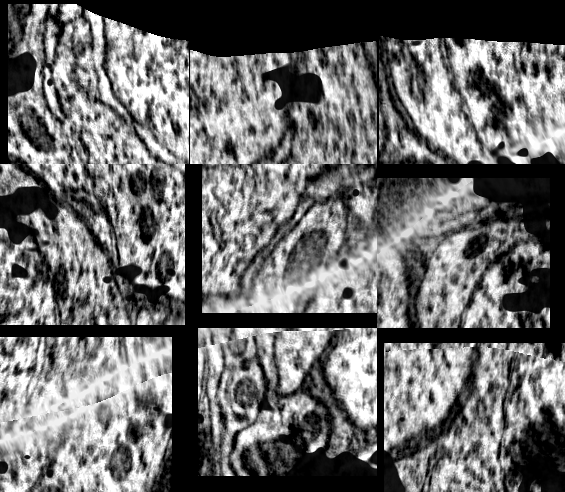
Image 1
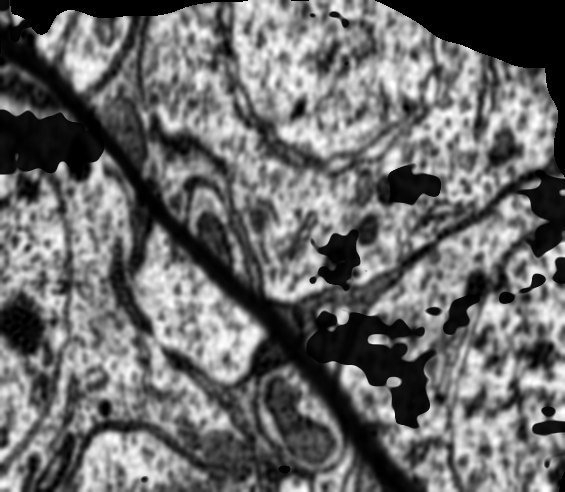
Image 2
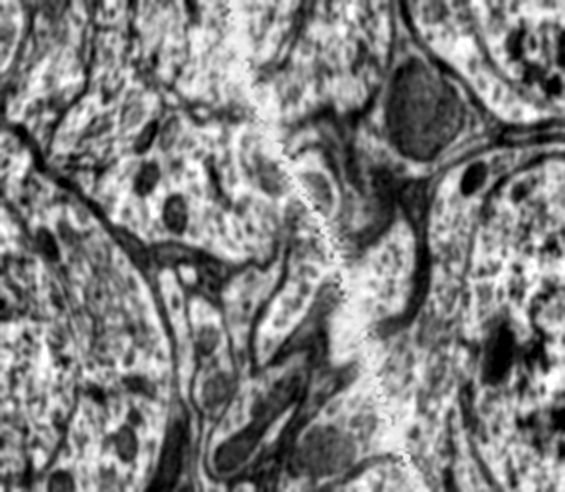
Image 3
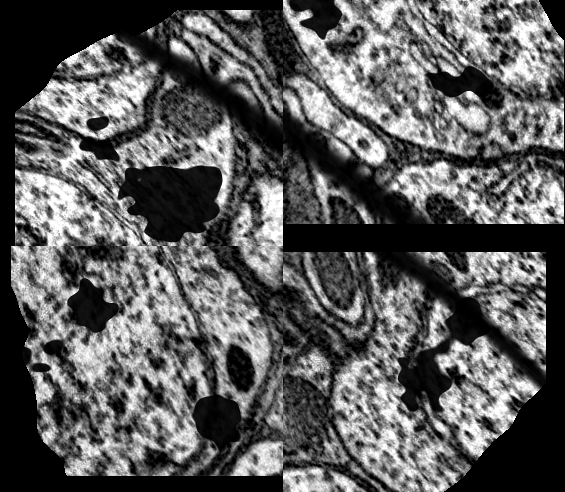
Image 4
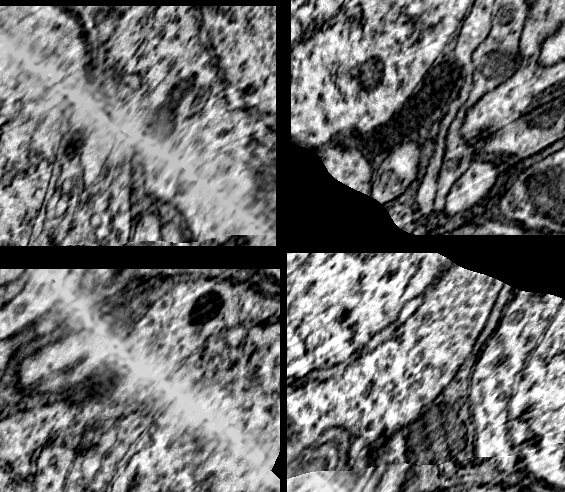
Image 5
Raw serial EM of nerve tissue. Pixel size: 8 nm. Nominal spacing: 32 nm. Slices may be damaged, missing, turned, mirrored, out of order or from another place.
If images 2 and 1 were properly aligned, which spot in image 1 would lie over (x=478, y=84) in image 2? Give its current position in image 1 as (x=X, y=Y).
(x=57, y=76)

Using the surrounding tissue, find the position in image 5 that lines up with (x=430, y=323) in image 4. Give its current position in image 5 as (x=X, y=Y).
(x=305, y=366)

